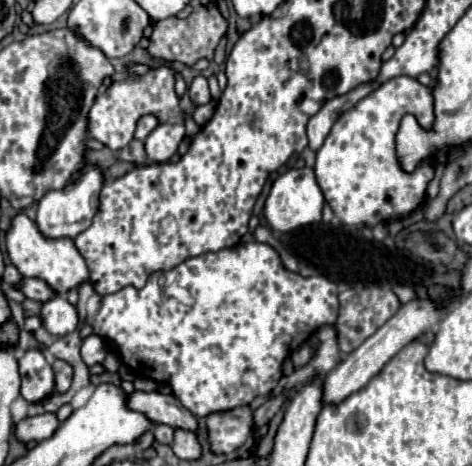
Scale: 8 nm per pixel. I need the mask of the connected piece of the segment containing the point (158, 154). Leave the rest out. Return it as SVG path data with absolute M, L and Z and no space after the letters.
M160 123L144 141L148 161L164 163L164 161L172 159L172 155L178 151L178 145L182 139L184 139L182 123Z

